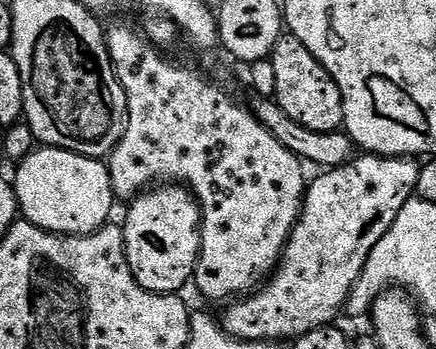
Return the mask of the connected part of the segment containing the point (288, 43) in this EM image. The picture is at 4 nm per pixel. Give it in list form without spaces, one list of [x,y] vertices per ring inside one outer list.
[[[281,37],[275,44],[271,61],[275,68],[275,101],[287,116],[291,116],[291,120],[295,120],[295,124],[303,124],[303,128],[317,132],[331,132],[344,127],[345,109],[337,82],[298,38]]]

